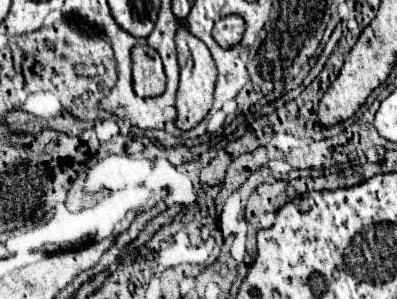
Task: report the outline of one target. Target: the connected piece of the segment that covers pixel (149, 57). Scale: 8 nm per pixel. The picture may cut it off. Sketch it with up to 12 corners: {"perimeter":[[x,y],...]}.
{"perimeter":[[139,42],[133,90],[141,98],[165,92],[161,56]]}

